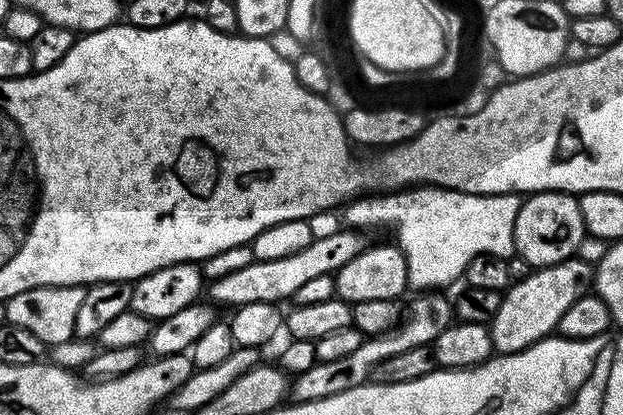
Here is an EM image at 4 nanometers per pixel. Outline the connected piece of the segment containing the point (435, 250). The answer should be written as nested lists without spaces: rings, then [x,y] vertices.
[[[416,186],[412,189],[399,190],[394,193],[383,193],[383,194],[370,194],[367,200],[363,198],[355,198],[345,205],[344,211],[346,211],[346,220],[351,229],[363,230],[362,228],[395,228],[398,231],[398,239],[396,244],[401,248],[405,260],[407,262],[407,274],[408,283],[417,291],[424,292],[427,290],[438,290],[440,286],[446,286],[457,279],[460,280],[465,273],[466,267],[472,258],[478,256],[501,256],[503,258],[513,257],[515,255],[514,250],[514,227],[516,226],[516,214],[520,214],[520,206],[522,200],[517,195],[511,194],[509,196],[484,196],[484,195],[472,195],[467,192],[458,192],[454,189],[440,188],[437,186]]]

